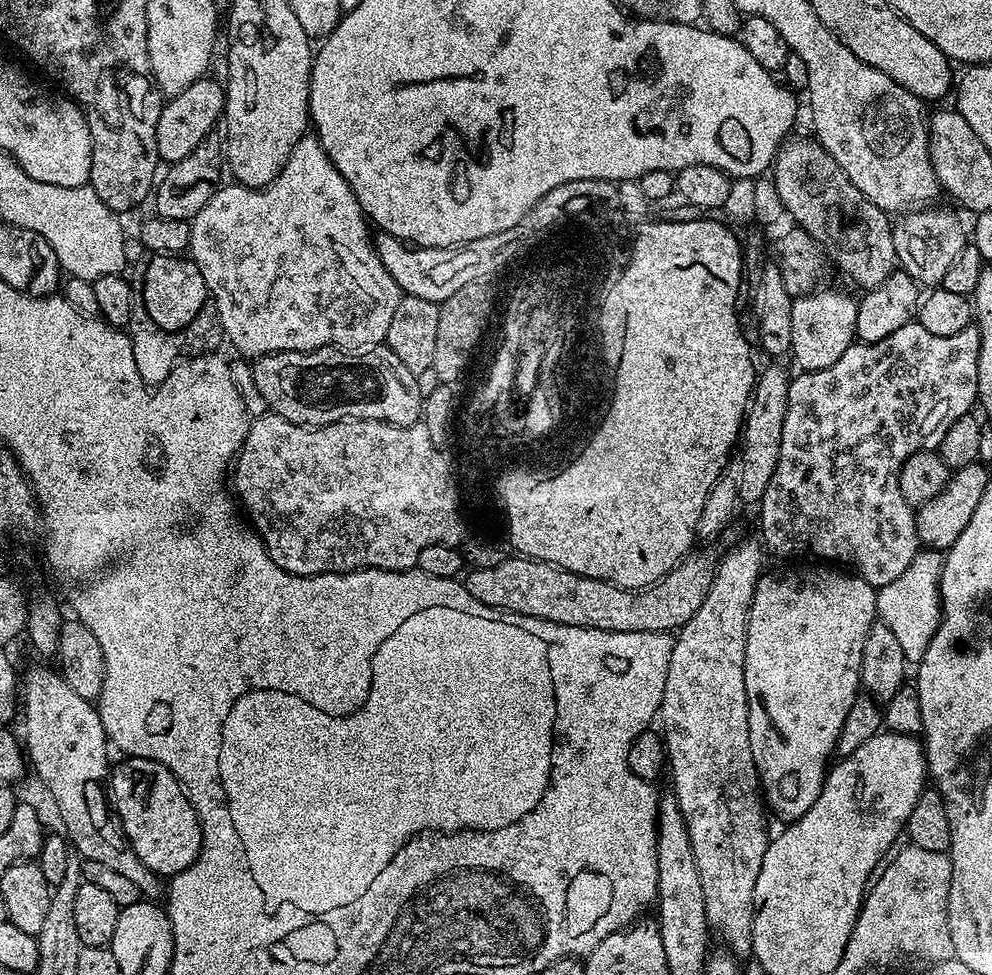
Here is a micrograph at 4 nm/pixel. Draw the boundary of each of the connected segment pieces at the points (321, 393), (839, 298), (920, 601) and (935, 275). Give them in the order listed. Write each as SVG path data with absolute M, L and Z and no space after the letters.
M335 346L313 352L275 352L255 357L251 366L254 383L262 393L262 398L266 398L269 409L295 424L319 426L339 420L381 420L394 426L410 426L422 420L421 381L387 346L373 346L355 354Z
M824 288L809 292L803 296L797 296L792 301L790 310L790 323L792 327L792 351L791 359L796 359L797 369L800 372L813 372L814 370L826 370L826 366L834 366L842 354L856 340L856 306L857 297L847 296L836 288Z
M921 550L894 582L886 582L886 586L876 589L879 623L890 626L910 662L918 662L926 654L926 646L930 646L930 638L934 638L940 625L940 571L943 565L939 555Z
M925 206L907 211L895 221L892 229L896 263L920 286L943 285L946 270L950 270L950 262L962 254L965 244L970 240L966 228L964 232L963 222L950 209L936 207L940 206Z

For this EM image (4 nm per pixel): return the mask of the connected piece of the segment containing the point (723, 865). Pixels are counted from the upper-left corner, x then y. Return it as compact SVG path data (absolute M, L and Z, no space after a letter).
M744 540L734 545L724 557L719 557L712 585L702 606L675 633L670 670L666 674L666 690L662 694L658 713L659 723L664 723L662 735L670 776L672 772L670 790L690 830L690 846L694 850L694 862L698 862L702 894L706 894L708 927L724 939L723 947L727 951L740 958L744 955L747 957L752 950L754 882L758 882L758 870L762 870L762 858L770 839L768 824L764 821L766 804L762 799L760 775L756 773L754 754L750 750L750 722L744 677L748 615L756 584L762 575L760 563L766 557L761 541L756 540Z

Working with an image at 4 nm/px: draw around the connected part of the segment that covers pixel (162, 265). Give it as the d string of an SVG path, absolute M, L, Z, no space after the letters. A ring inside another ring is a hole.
M187 255L158 256L148 260L144 271L144 288L138 294L144 299L142 312L148 315L162 331L178 332L194 321L204 303L210 300L202 270Z

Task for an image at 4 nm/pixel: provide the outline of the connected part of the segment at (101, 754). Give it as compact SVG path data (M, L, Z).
M53 667L32 668L22 676L22 716L23 712L22 744L27 759L31 767L32 764L36 767L37 778L48 787L73 849L84 860L102 862L102 866L110 866L110 870L118 870L118 874L130 878L141 897L156 898L159 892L161 895L161 877L134 854L120 817L110 803L106 787L110 780L110 741L104 733L97 705L76 694Z

